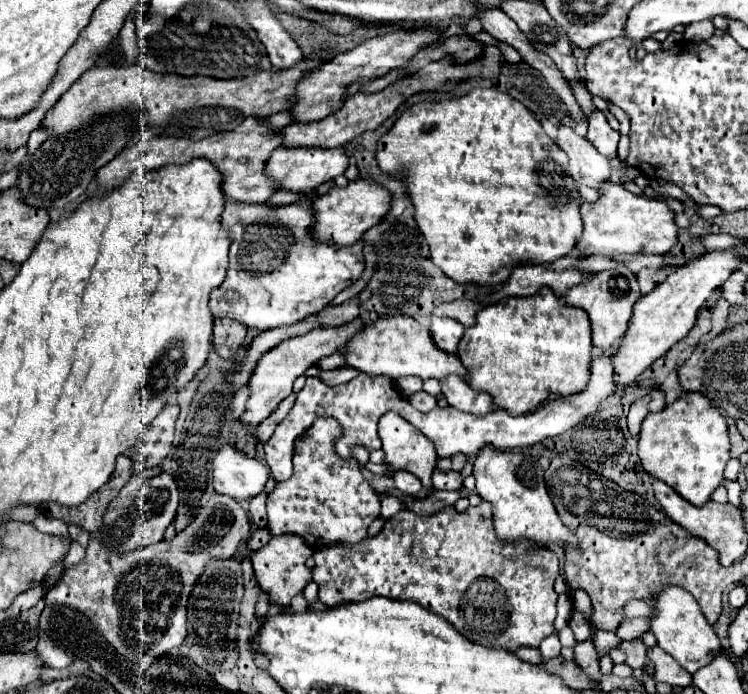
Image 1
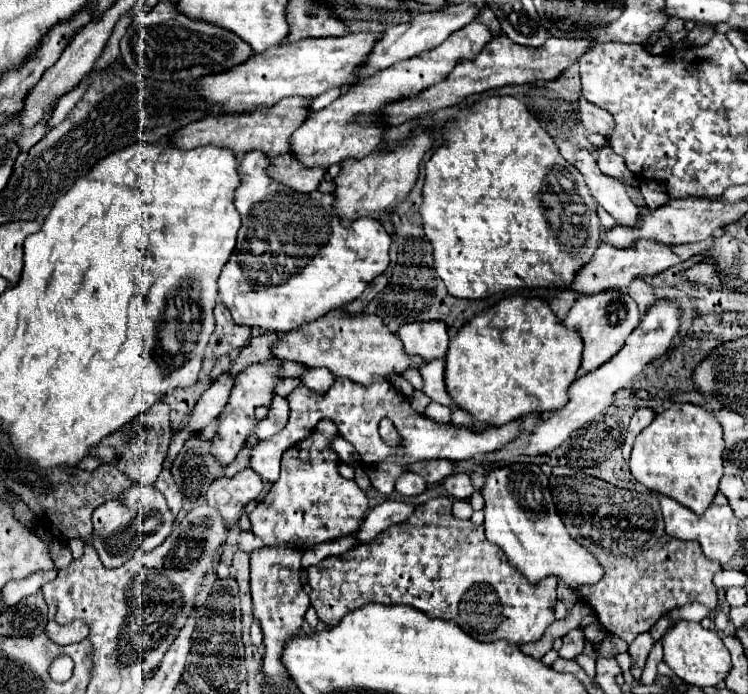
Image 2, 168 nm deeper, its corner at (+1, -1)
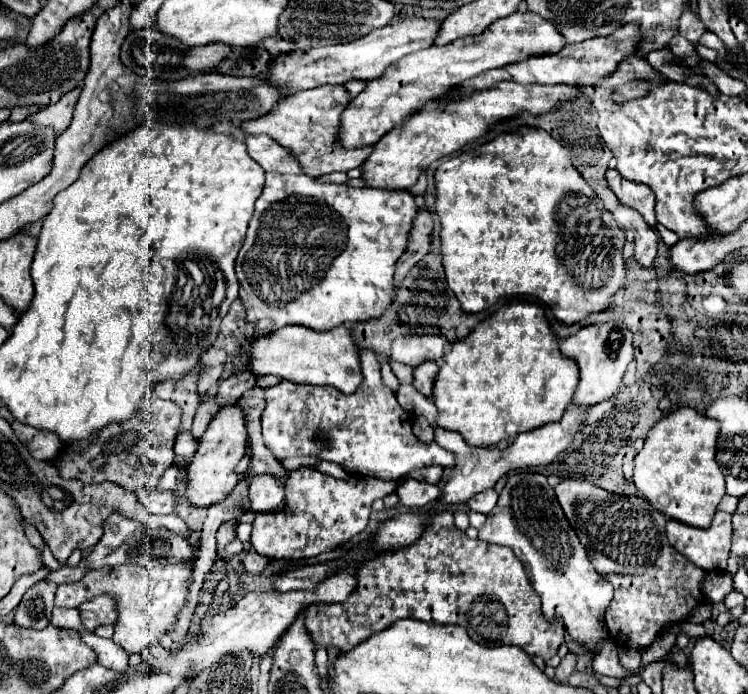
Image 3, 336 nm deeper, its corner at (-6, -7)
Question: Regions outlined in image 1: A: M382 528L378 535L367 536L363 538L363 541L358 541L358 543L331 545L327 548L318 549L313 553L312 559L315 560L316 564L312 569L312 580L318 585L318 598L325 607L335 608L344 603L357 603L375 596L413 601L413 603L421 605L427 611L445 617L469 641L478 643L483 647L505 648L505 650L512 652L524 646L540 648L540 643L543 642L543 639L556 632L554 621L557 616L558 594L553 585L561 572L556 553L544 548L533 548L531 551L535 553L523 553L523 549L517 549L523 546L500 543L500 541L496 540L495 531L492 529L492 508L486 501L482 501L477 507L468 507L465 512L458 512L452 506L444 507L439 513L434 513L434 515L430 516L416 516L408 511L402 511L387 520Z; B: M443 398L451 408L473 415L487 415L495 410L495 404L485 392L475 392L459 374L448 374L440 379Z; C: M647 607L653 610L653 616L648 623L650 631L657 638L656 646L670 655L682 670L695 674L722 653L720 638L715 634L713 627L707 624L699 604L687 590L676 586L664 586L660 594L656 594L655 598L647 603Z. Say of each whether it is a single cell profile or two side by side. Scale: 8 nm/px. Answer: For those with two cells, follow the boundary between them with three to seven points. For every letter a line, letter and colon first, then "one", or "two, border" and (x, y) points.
A: one
B: one
C: one

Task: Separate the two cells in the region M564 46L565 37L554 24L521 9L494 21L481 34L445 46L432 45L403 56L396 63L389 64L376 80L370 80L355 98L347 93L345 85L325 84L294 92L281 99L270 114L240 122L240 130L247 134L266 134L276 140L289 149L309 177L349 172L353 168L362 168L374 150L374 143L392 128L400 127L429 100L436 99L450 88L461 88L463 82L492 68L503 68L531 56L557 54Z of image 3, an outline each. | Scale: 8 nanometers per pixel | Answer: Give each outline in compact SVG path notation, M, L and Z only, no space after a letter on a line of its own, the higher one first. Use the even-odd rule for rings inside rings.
M521 9L494 21L481 34L464 37L445 46L432 45L403 56L396 63L389 64L381 76L370 80L363 91L352 98L341 114L338 143L344 148L360 148L377 143L392 128L400 127L423 104L448 92L450 88L459 89L463 82L492 68L503 68L531 56L557 54L564 46L565 37L554 24Z
M345 85L323 86L294 92L280 100L273 112L266 116L240 122L240 130L247 134L266 134L272 140L289 149L289 151L301 163L303 171L309 177L319 177L331 173L349 172L353 168L362 168L364 162L369 159L370 152L374 150L374 144L361 146L360 148L344 148L338 143L341 114L352 101L352 97Z

